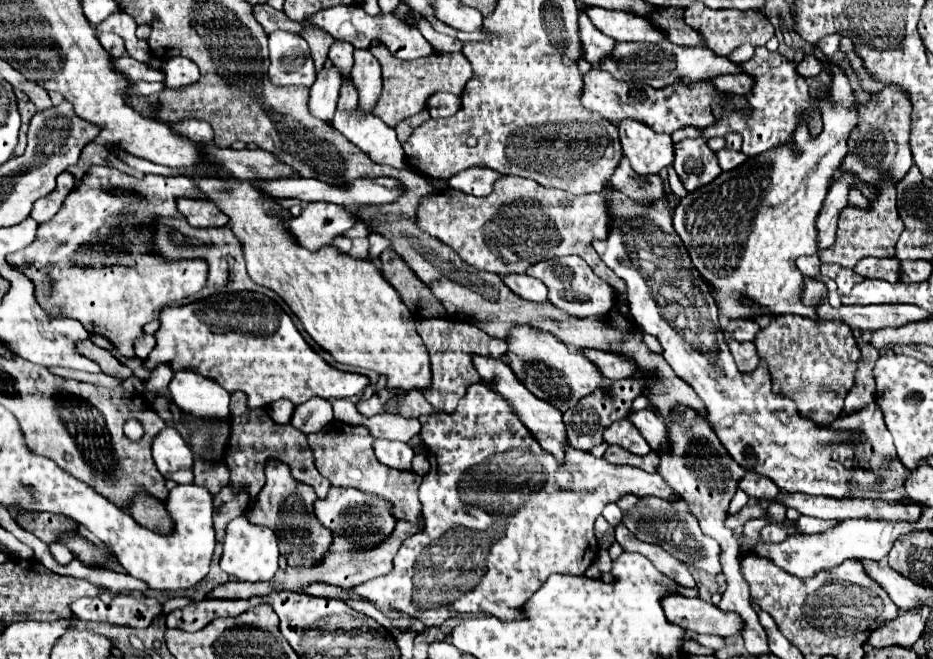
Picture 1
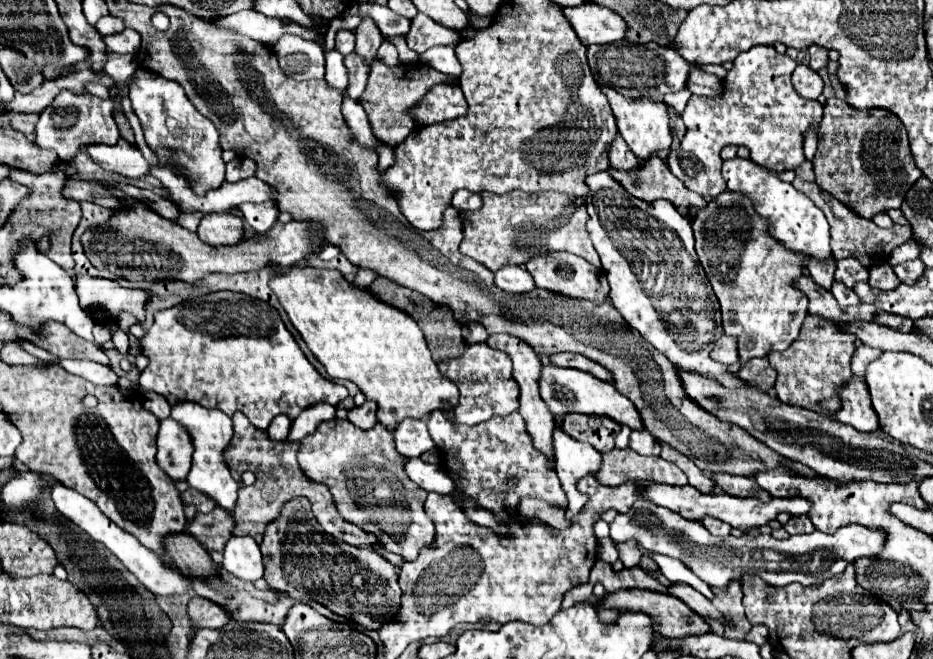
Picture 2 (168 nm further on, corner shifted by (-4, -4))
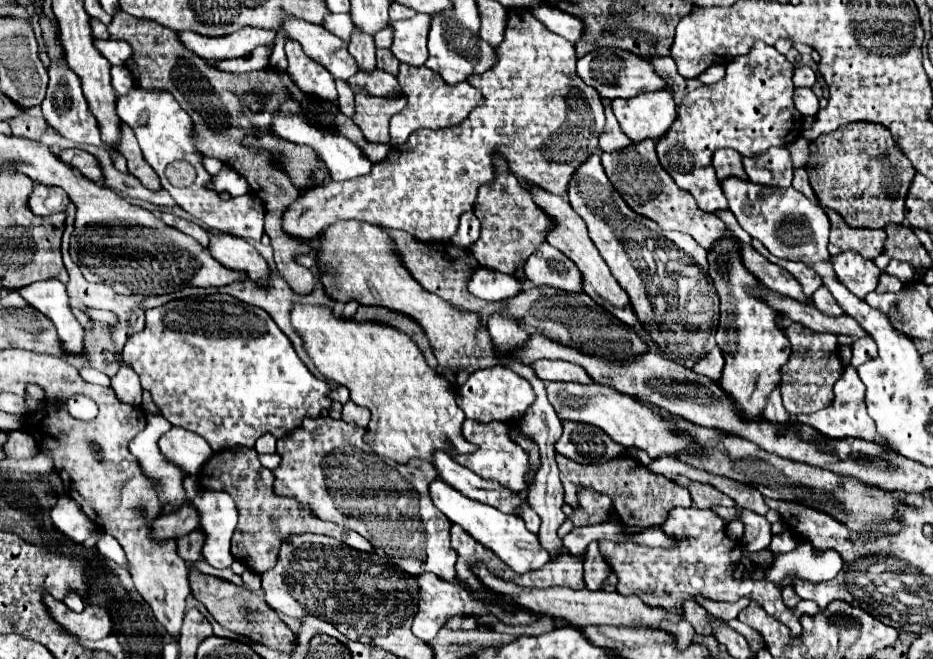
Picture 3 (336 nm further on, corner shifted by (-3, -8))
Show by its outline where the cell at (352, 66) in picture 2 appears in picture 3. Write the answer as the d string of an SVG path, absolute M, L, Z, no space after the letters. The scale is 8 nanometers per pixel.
M354 28L348 50L360 64L360 70L374 70L376 68L376 48L374 48L374 36L362 32L360 28Z

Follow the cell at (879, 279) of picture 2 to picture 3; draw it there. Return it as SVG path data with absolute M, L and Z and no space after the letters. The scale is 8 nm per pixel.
M884 272L880 276L880 284L878 284L876 292L898 292L900 288L904 288L904 284L900 280L896 280L896 276L890 276L888 272Z

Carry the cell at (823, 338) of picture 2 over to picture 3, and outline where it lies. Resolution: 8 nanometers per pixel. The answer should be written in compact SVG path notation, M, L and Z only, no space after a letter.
M794 322L786 328L786 338L792 344L792 354L790 354L788 364L784 366L782 382L780 382L780 394L782 394L784 408L792 416L796 416L796 414L812 414L812 412L818 412L818 410L830 406L834 400L832 386L844 370L840 358L838 358L836 336L818 334L818 332L808 330Z

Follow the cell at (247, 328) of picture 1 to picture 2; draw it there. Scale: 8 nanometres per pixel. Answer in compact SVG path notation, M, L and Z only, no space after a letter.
M239 292L205 294L157 312L155 324L147 330L141 346L143 354L149 356L149 366L139 378L139 386L145 392L157 392L165 396L169 404L177 400L193 400L205 408L221 408L229 416L233 416L235 410L241 410L251 424L261 430L265 430L277 414L289 414L291 418L297 418L309 404L329 402L335 406L349 396L345 386L323 378L313 368L271 304Z

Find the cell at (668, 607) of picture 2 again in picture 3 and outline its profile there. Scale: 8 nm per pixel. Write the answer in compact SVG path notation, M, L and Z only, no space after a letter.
M476 562L470 564L470 570L474 572L474 576L490 590L502 596L510 596L516 604L536 612L536 614L546 614L546 616L560 616L566 622L574 622L574 624L614 624L614 626L652 626L656 628L656 624L660 624L660 620L672 620L672 616L668 616L668 612L660 612L660 608L648 608L638 596L620 596L618 592L606 592L606 590L572 590L572 588L524 588L518 586L510 580L504 580L496 574L492 574L484 562Z

